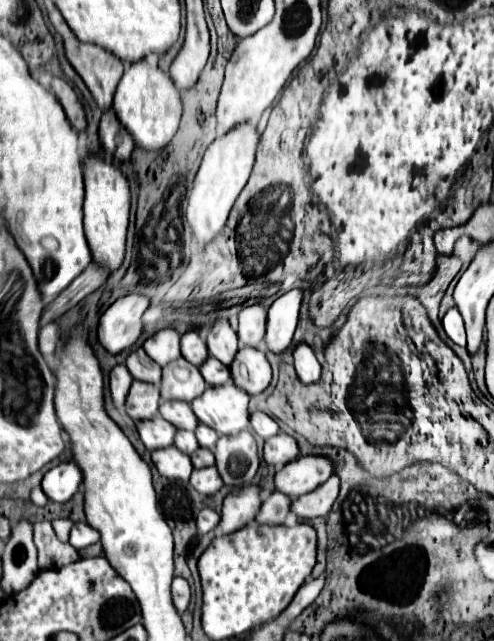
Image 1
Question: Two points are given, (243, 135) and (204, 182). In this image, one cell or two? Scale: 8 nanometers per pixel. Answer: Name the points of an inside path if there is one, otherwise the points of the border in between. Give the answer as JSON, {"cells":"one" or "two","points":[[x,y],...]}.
{"cells":"one","points":[[228,162]]}

